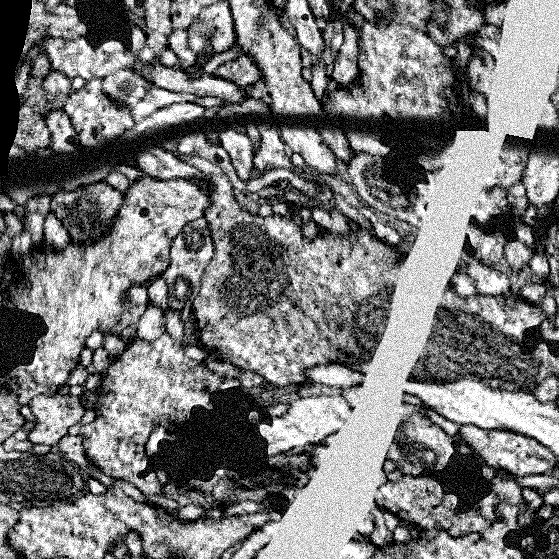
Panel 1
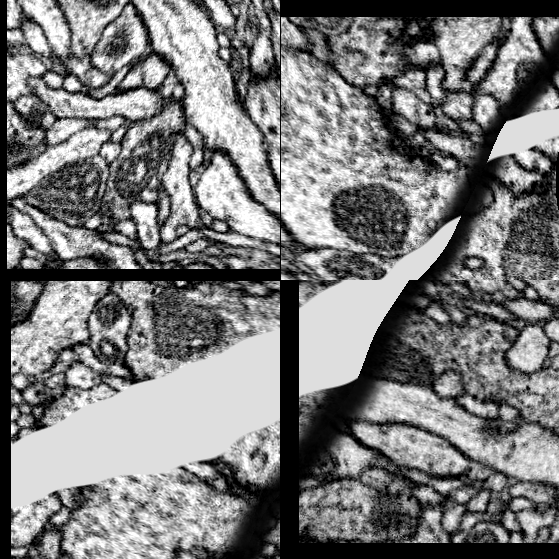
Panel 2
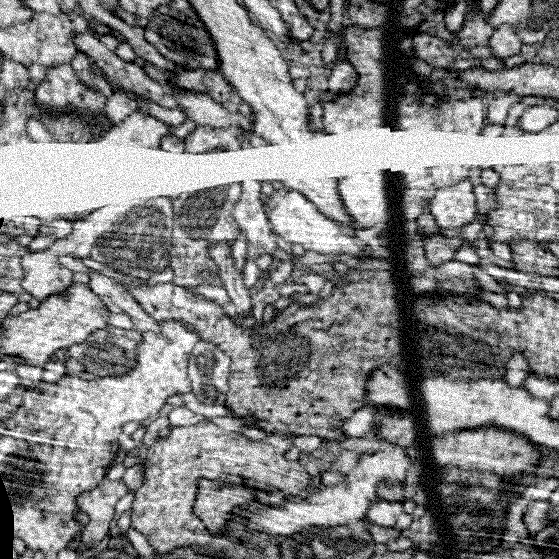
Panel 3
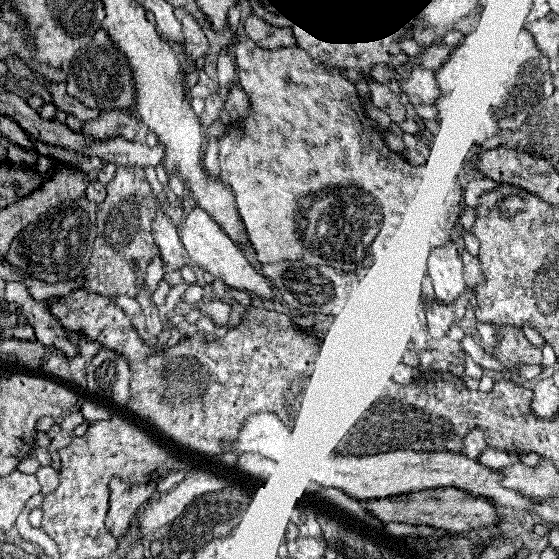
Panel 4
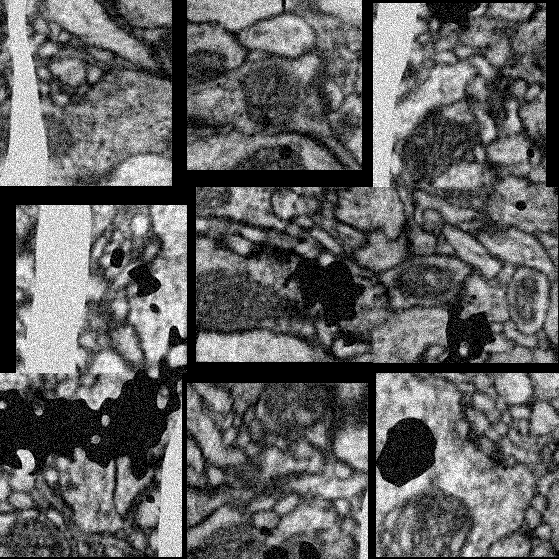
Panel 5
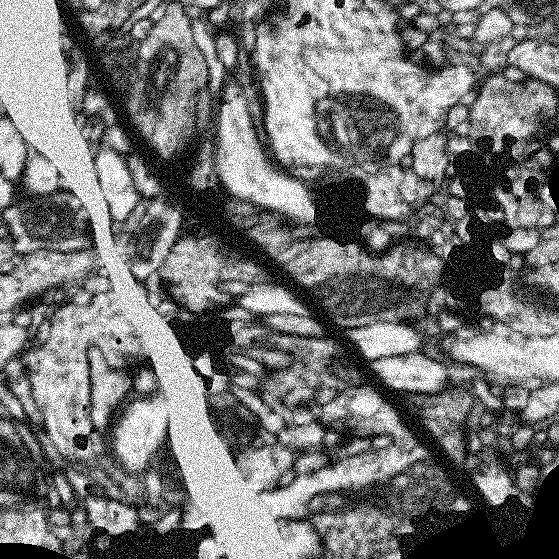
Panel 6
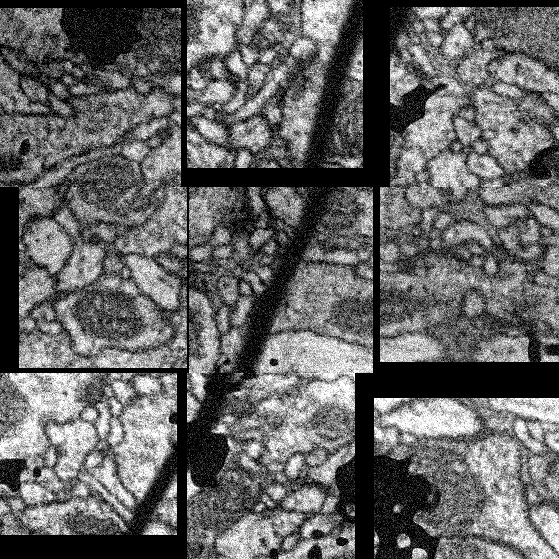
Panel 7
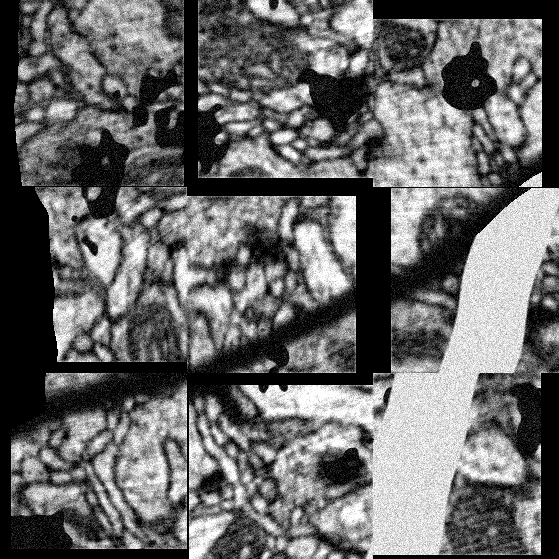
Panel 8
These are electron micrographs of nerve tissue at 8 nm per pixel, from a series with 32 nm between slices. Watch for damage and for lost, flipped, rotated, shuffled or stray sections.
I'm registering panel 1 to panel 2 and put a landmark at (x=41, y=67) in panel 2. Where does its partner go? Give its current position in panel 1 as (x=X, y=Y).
(x=138, y=37)

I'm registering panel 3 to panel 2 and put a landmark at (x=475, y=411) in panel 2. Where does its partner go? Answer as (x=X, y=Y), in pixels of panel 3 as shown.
(x=546, y=394)

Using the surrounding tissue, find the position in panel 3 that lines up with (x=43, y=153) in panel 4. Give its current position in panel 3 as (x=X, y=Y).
(x=115, y=94)

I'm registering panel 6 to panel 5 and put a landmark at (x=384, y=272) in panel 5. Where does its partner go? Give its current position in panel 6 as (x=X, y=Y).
(x=9, y=213)

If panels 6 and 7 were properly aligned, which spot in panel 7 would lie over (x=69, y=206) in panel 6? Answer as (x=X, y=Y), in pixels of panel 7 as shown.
(x=122, y=292)

